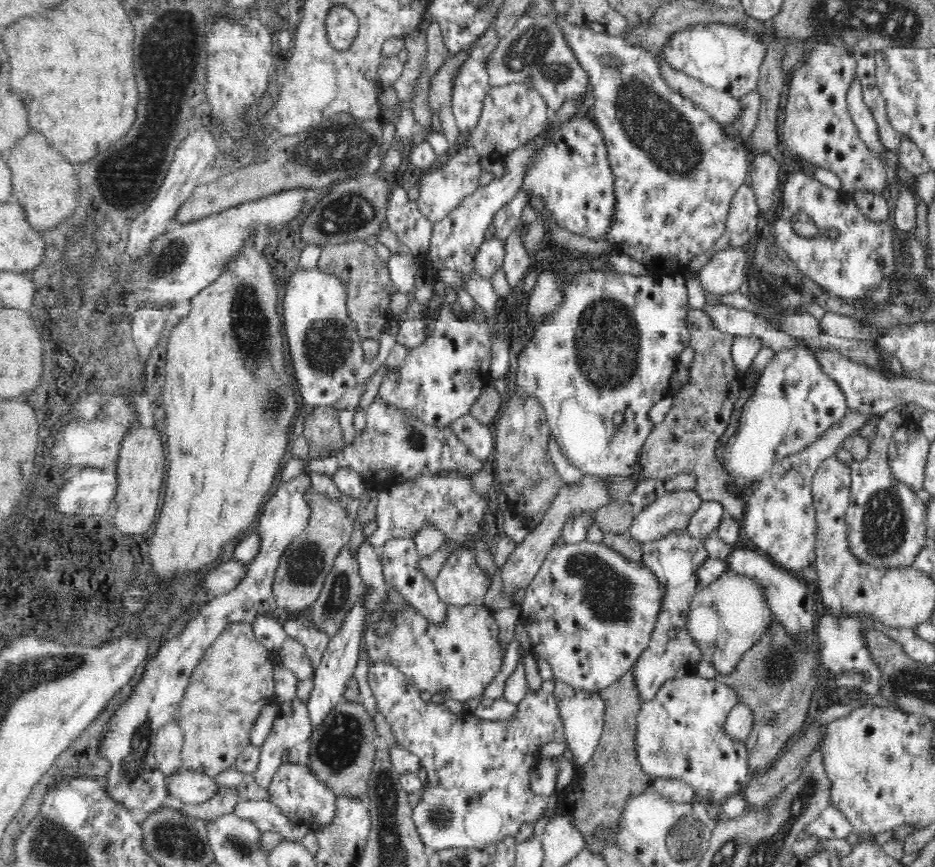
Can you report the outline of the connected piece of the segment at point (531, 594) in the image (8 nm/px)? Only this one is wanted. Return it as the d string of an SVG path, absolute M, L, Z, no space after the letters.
M587 539L554 545L525 589L518 624L526 628L531 648L550 663L556 680L593 692L610 686L631 670L650 642L668 592L646 562L632 562L603 542Z

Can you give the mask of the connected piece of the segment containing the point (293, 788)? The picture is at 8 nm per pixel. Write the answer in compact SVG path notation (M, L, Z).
M281 763L277 775L274 776L274 780L272 780L270 788L267 791L269 800L280 808L282 815L285 815L286 810L288 810L288 804L296 804L298 812L300 812L300 808L306 810L306 812L310 812L310 820L314 820L314 824L322 826L322 830L333 827L337 813L335 803L337 795L323 781L319 781L314 777L308 771L308 767L300 765L300 763Z

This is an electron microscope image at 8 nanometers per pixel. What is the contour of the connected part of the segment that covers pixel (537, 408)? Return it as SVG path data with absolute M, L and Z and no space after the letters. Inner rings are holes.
M515 394L497 422L495 438L496 466L500 488L507 499L514 504L515 512L525 520L530 531L538 525L552 499L563 486L560 474L549 456L547 446L551 429L543 404L530 394Z

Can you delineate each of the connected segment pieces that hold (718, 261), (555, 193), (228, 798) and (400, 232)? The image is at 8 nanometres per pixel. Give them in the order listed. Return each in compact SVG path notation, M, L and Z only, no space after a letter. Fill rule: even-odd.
M732 246L716 250L699 271L703 290L714 294L734 293L745 290L747 284L746 270L752 260L752 250L745 246Z
M580 119L570 121L555 134L553 143L543 152L543 155L533 164L533 169L526 175L523 188L531 190L542 200L542 205L550 214L550 218L558 226L566 228L574 234L602 239L608 228L608 218L612 212L612 171L606 159L606 147L602 137L594 126L594 121Z
M217 785L214 794L206 802L196 804L192 808L184 804L183 811L208 820L216 816L232 814L234 806L239 803L238 800L240 800L240 792L237 787Z
M392 184L386 194L386 216L389 228L396 232L398 242L418 258L428 252L433 226L418 213L415 201L409 201L406 191Z

